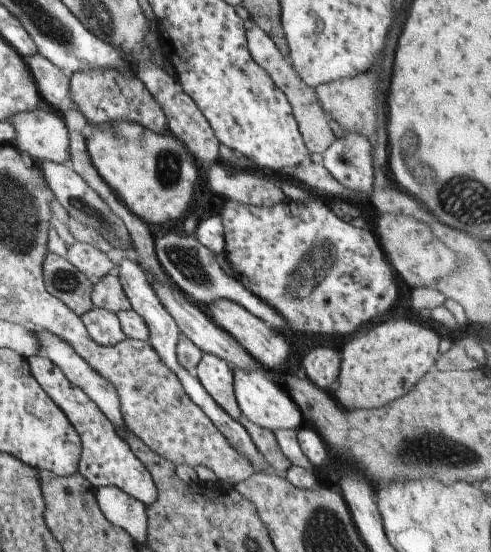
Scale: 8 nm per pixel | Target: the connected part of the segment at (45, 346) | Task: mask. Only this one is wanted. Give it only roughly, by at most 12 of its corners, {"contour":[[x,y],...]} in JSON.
{"contour":[[45,328],[46,357],[117,430],[127,429],[116,387]]}

